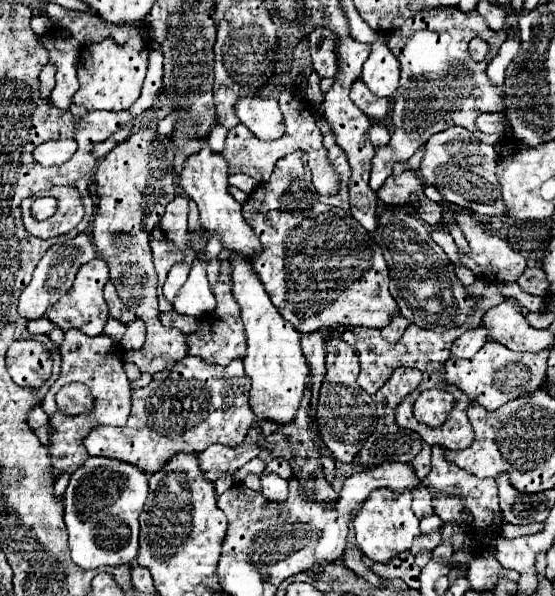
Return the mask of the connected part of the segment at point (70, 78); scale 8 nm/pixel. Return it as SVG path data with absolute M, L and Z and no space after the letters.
M45 34L39 38L45 42L45 48L51 52L51 62L57 66L57 84L53 88L51 100L53 106L67 110L71 106L71 98L79 90L77 82L77 58L79 58L79 42L75 38L57 38L55 34Z

